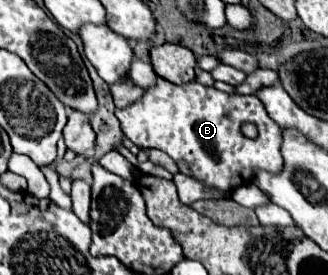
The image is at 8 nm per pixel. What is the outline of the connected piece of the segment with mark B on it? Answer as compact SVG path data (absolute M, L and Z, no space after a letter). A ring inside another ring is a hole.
M157 79L155 87L147 89L137 103L121 111L117 109L115 115L121 121L125 137L137 147L165 151L181 173L195 177L209 189L231 193L243 183L251 183L257 171L283 171L281 127L269 117L257 95L229 95L197 81L175 85ZM243 123L253 123L257 127L257 139L247 139L241 133Z

